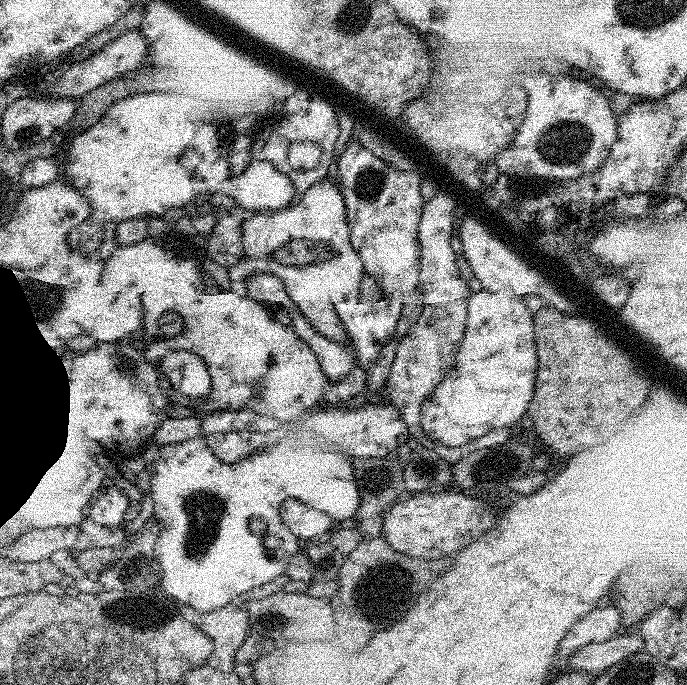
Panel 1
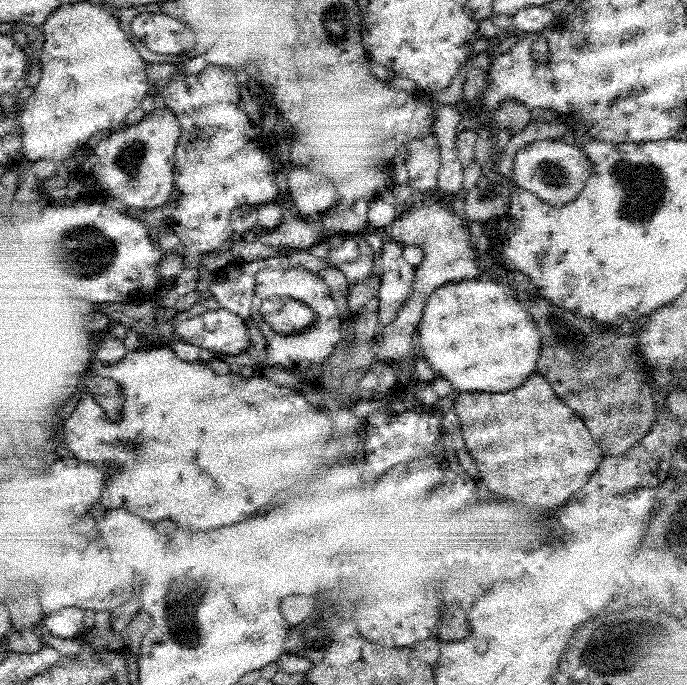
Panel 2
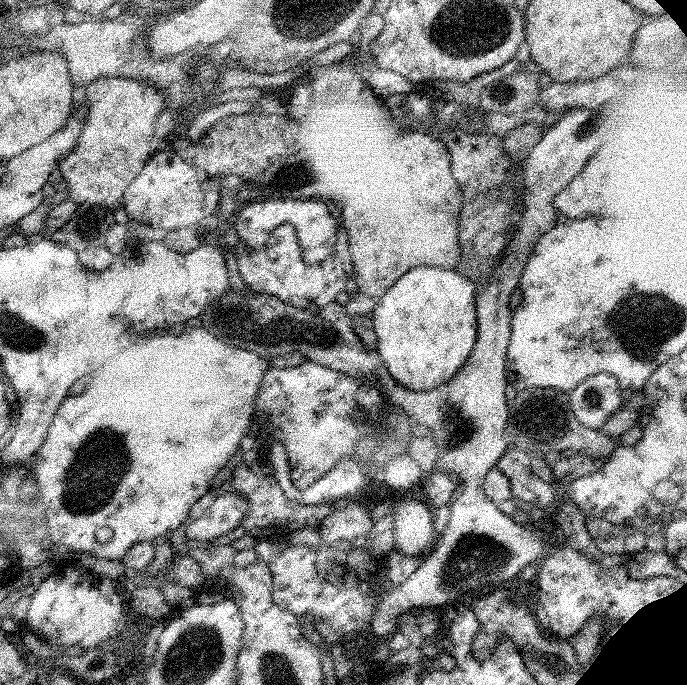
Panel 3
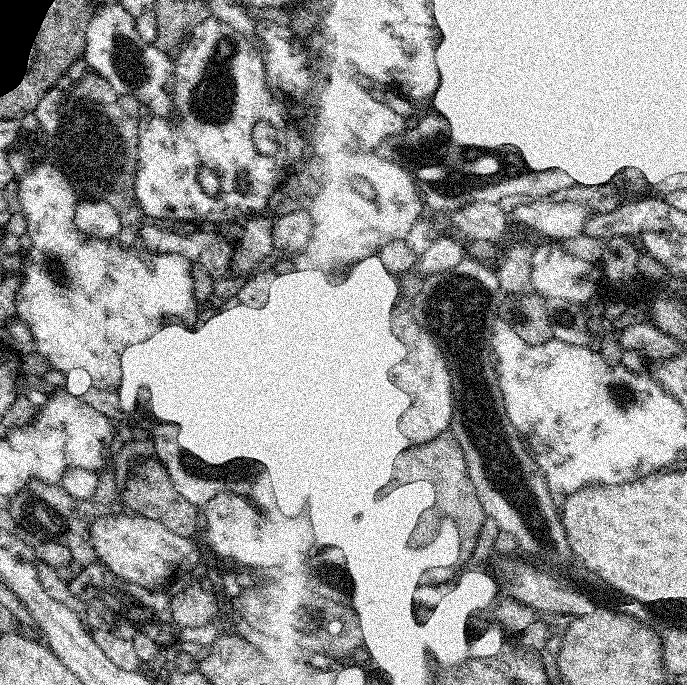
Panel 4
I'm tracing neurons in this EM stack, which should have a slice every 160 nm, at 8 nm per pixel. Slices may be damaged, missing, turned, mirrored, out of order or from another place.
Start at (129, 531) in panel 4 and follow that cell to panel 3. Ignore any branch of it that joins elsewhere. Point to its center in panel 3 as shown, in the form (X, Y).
(169, 193)

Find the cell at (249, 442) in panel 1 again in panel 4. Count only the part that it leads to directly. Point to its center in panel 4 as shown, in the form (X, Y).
(95, 306)

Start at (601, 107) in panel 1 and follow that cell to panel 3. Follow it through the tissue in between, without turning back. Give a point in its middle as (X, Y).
(598, 396)

